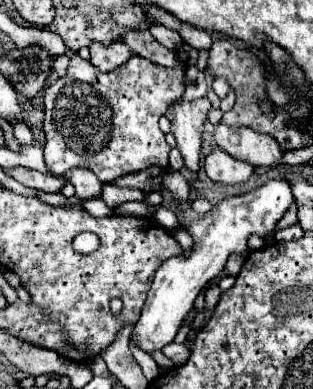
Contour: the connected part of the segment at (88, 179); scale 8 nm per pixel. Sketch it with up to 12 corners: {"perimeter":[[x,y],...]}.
{"perimeter":[[73,168],[65,176],[79,200],[99,198],[101,182],[91,170]]}

